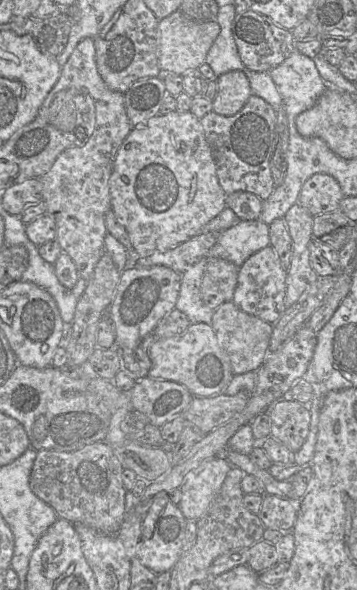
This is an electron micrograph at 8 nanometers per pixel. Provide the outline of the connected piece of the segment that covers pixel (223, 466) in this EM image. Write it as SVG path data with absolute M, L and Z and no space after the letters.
M222 454L206 460L198 469L186 475L180 486L182 497L179 502L179 508L186 520L198 521L206 513L231 468L232 465Z

